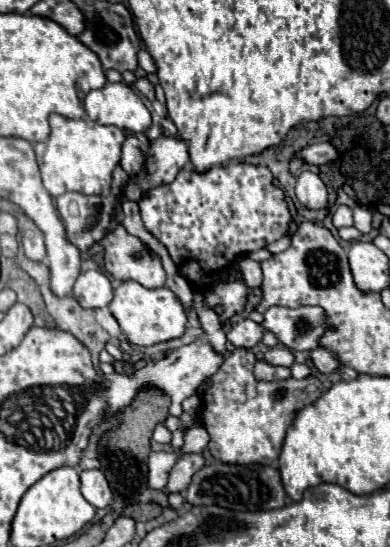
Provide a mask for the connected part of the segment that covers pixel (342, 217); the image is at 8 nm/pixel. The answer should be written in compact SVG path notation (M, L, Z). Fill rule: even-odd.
M338 207L336 209L336 213L332 215L332 223L334 223L334 227L350 227L350 221L352 221L352 217L350 217L350 207Z

